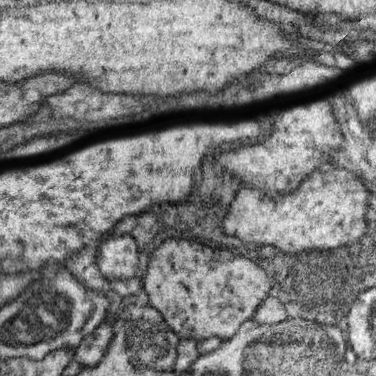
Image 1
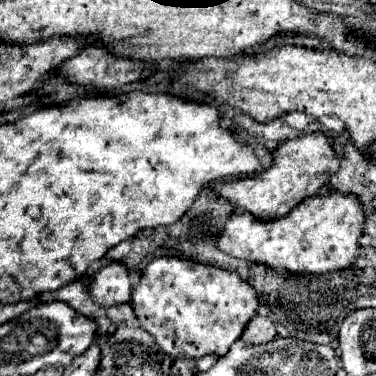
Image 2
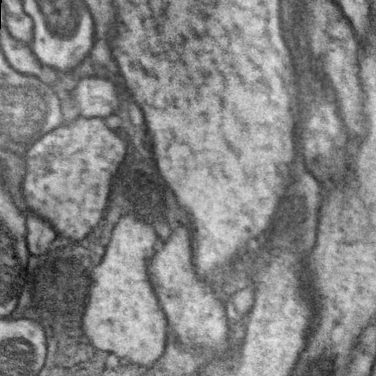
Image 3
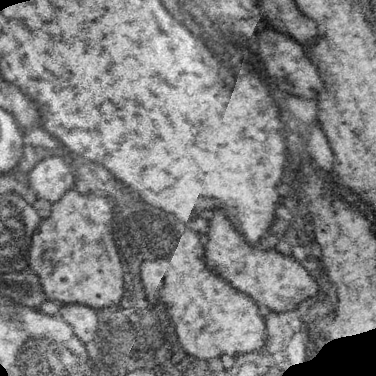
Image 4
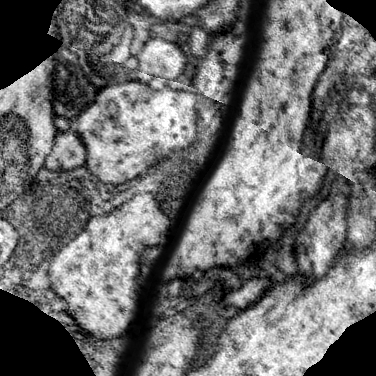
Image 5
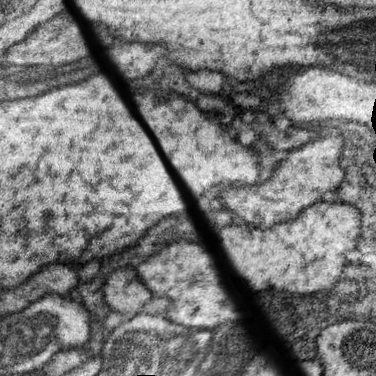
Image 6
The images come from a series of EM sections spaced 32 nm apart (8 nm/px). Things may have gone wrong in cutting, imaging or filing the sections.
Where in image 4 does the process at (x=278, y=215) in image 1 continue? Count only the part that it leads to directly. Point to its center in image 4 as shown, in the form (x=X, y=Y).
(x=210, y=319)

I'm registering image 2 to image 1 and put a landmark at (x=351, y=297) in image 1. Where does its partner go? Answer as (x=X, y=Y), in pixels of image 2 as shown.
(x=342, y=318)

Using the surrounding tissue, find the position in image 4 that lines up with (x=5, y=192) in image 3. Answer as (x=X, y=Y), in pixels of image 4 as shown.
(x=30, y=306)

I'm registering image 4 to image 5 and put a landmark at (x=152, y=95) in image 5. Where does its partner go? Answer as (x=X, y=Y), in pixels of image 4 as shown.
(x=53, y=225)

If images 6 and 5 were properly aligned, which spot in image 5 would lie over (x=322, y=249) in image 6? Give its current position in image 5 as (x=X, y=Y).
(x=84, y=288)

